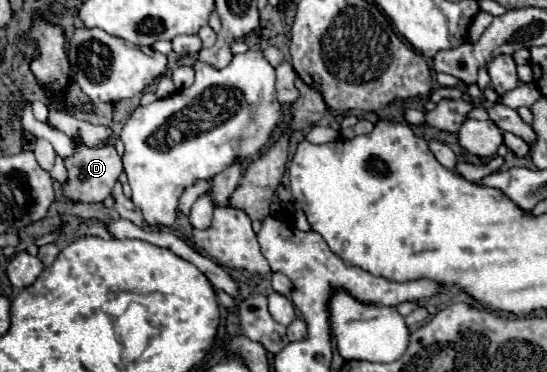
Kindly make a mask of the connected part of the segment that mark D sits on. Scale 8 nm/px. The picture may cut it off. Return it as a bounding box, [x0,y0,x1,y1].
[62,136,122,204]

